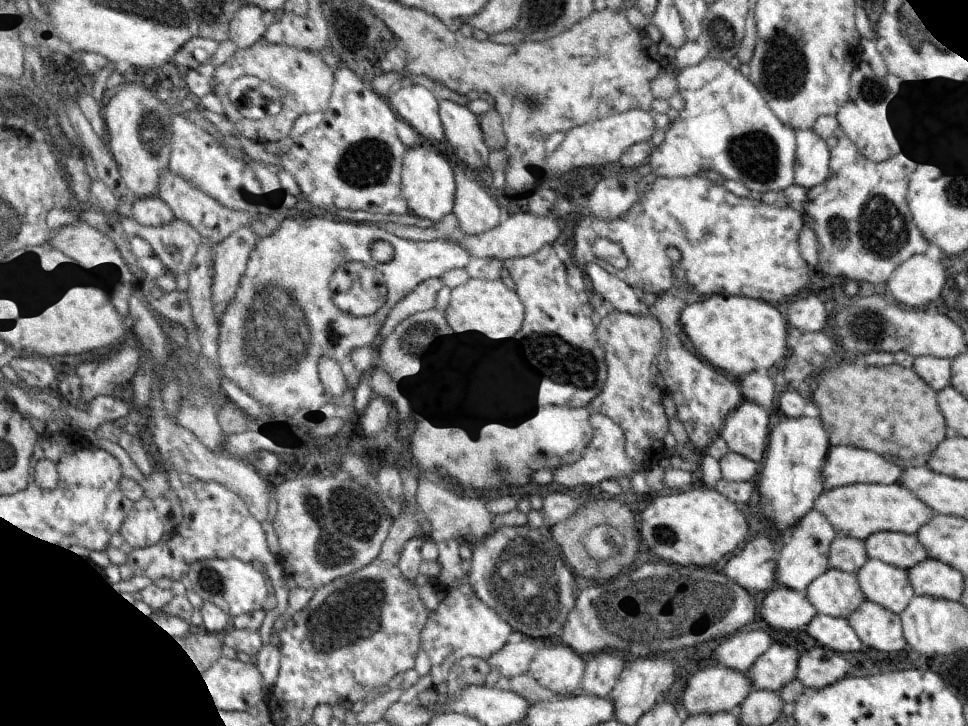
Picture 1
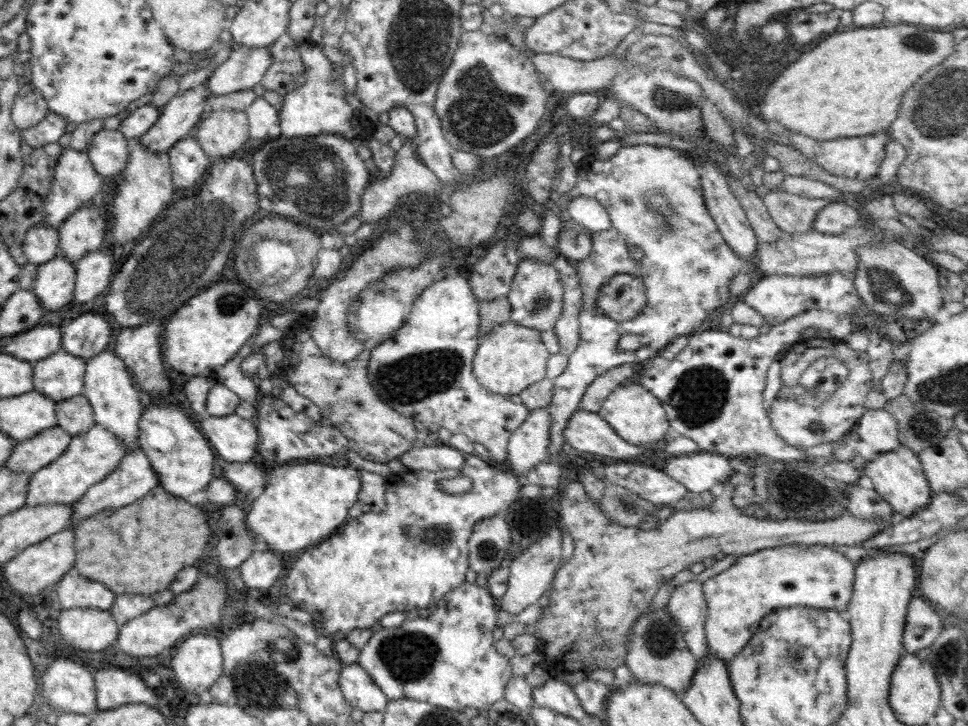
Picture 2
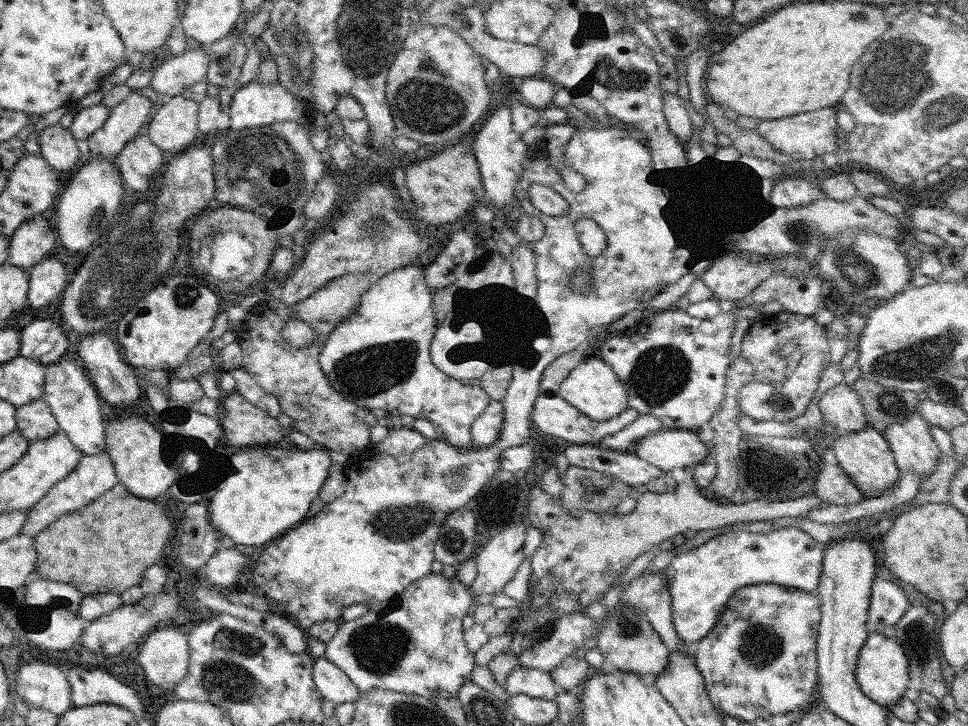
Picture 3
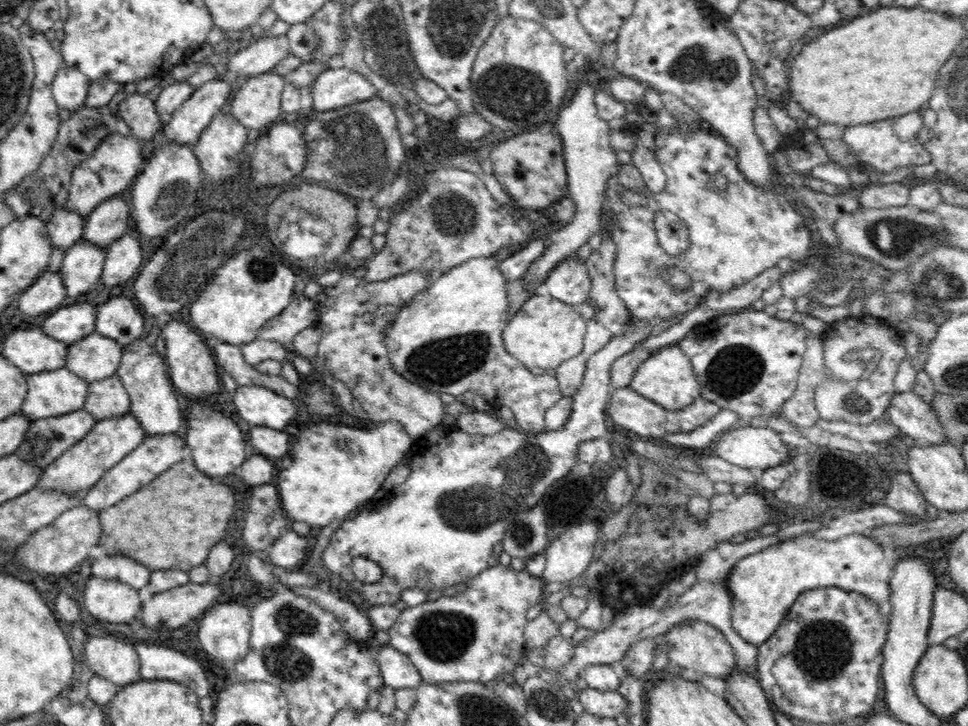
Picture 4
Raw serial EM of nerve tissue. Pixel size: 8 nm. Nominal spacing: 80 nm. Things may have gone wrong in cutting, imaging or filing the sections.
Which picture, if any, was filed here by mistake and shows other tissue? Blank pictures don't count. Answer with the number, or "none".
none

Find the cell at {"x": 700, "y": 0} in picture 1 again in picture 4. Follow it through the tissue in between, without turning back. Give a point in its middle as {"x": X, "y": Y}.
{"x": 600, "y": 703}

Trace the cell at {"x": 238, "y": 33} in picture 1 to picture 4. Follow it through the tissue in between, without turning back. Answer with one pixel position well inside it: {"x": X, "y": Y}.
{"x": 914, "y": 418}

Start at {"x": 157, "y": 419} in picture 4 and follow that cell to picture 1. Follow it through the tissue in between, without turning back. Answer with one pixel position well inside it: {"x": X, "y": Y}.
{"x": 804, "y": 556}

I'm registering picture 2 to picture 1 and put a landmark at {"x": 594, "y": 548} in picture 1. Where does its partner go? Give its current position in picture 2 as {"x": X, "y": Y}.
{"x": 275, "y": 251}

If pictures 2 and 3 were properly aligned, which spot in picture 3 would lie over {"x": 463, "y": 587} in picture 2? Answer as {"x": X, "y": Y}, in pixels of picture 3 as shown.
{"x": 430, "y": 574}

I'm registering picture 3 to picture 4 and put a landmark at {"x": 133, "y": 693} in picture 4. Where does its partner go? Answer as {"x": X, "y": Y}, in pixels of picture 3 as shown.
{"x": 72, "y": 719}

